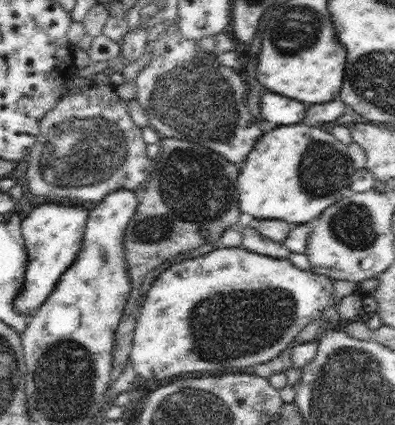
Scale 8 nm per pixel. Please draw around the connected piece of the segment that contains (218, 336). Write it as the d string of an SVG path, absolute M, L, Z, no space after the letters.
M215 247L211 253L197 256L192 259L185 259L174 265L167 267L151 283L151 289L148 291L145 302L139 312L139 322L137 322L135 332L132 338L130 350L130 361L133 364L134 371L139 378L145 380L163 380L163 378L176 378L185 374L194 373L196 375L215 375L223 376L231 368L247 368L258 363L273 360L279 356L283 350L293 342L296 336L299 336L301 330L307 324L321 317L324 321L341 321L336 306L341 298L333 294L334 280L328 276L317 272L309 272L296 267L289 259L278 259L268 257L257 252L251 252L244 247Z

